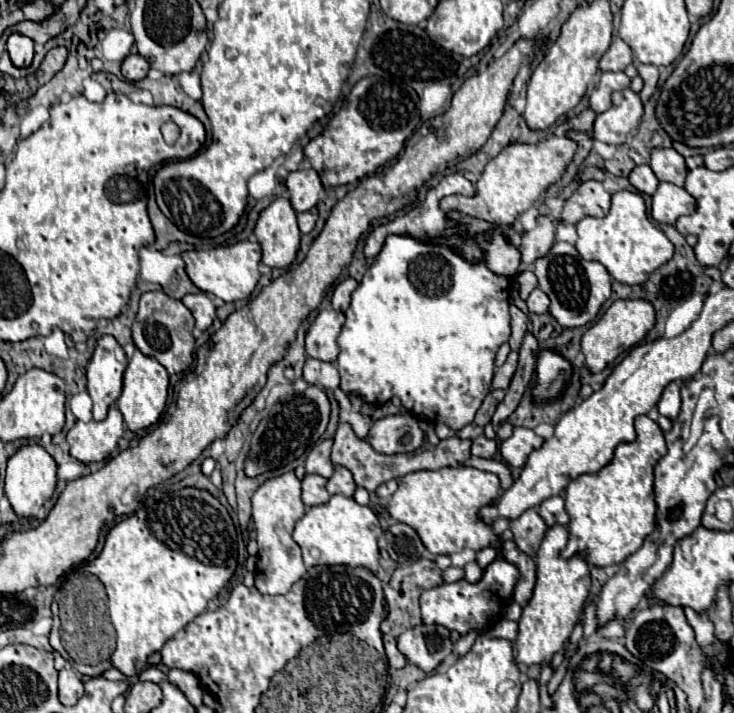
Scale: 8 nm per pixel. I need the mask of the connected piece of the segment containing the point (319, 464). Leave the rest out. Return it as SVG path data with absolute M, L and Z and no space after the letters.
M331 439L315 444L309 451L307 463L305 463L307 473L317 473L317 475L323 475L325 479L331 477L333 463L329 459L329 451L331 451Z

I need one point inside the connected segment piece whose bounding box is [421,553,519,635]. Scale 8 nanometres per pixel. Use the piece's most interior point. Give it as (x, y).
(460, 606)

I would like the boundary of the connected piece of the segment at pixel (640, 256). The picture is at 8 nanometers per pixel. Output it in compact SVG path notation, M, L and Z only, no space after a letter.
M619 191L613 195L611 209L605 217L585 217L577 223L577 251L587 261L599 261L609 275L625 285L639 285L673 257L673 243L647 217L645 201L639 193Z

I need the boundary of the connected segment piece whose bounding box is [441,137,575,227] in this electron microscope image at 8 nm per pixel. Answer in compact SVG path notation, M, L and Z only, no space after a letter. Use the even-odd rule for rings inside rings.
M549 137L541 143L527 145L527 143L509 143L497 157L493 157L485 171L481 173L479 181L475 183L475 195L449 195L441 199L443 211L461 211L463 215L471 215L475 219L489 221L497 227L511 225L515 217L529 207L535 205L539 193L555 183L561 173L565 171L567 163L573 159L575 143L567 137Z

